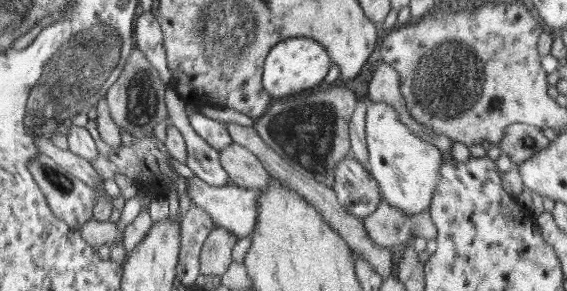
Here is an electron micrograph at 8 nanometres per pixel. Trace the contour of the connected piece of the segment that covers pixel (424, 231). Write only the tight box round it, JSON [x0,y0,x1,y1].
[362,200,437,248]

